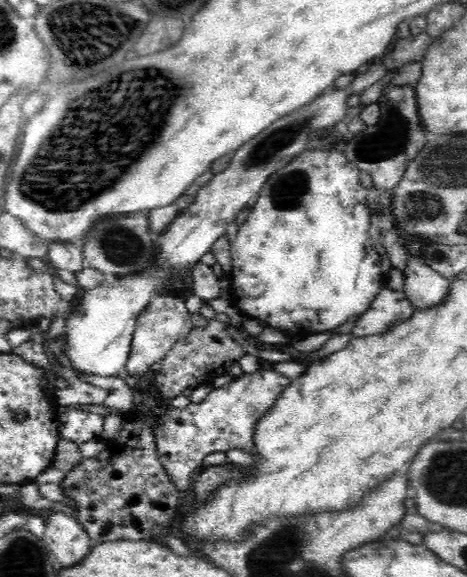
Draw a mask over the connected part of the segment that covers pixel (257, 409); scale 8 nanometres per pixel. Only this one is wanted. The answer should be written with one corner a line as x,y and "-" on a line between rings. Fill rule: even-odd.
262,364
260,369
253,374
242,374
233,377
233,381
222,387
212,389
203,401
199,403
190,403
186,408
174,408
168,405
157,418
157,424
154,426
154,437
156,437
157,455
160,462
164,465
170,479
174,481
176,488
185,492
190,486
190,474
194,470
198,470
204,465
202,461
211,453
226,453
231,449
242,449
248,453
252,453
255,448
254,430
256,424
260,420
260,416
264,416
264,412
268,412
268,408
272,408
272,404
280,398
284,388
288,388
293,380
278,374
274,368

